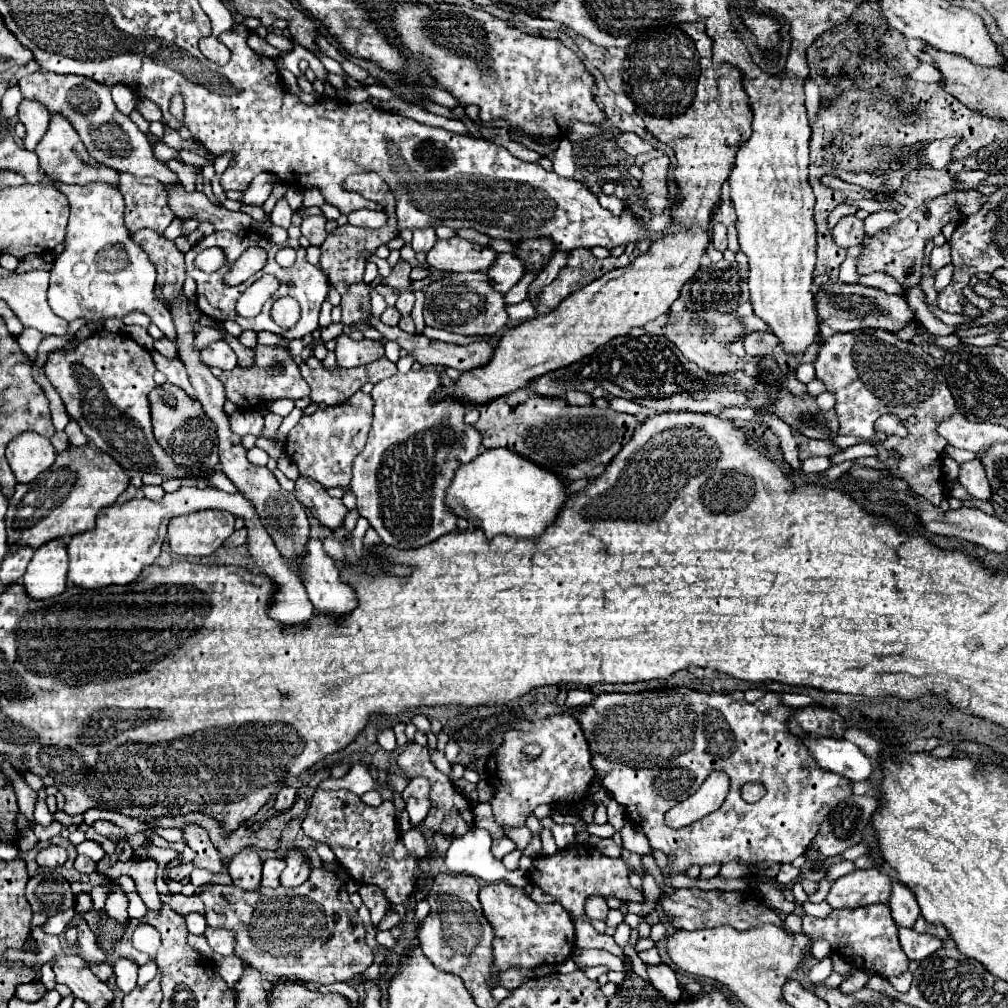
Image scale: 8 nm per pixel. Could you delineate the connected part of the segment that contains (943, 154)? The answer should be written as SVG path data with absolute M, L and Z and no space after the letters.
M949 137L949 139L941 139L941 141L933 141L925 147L925 165L933 167L933 169L941 169L951 161L951 153L955 149L955 145L961 139L957 137Z

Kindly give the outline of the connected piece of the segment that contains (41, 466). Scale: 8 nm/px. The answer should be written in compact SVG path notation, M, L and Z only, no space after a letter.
M23 433L7 447L7 463L19 483L33 481L41 471L49 469L55 461L55 447L51 441L37 433Z

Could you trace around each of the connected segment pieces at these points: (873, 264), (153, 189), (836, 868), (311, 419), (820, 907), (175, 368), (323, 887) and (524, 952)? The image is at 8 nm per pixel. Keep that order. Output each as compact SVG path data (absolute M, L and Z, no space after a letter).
M949 191L941 197L935 197L935 199L921 203L915 211L911 211L899 223L883 229L875 235L867 235L867 239L861 247L861 253L857 257L857 273L869 275L873 271L881 271L881 273L895 277L903 287L919 285L925 241L929 237L939 235L943 225L947 225L949 221L963 223L969 215L977 213L983 203L985 203L985 197L981 197L977 191Z
M119 175L117 189L125 197L125 227L131 233L145 227L163 233L175 219L169 201L165 199L165 187L157 179Z
M839 861L839 863L833 863L833 865L829 865L827 867L827 873L825 873L825 877L833 883L837 877L841 877L841 875L847 875L849 871L853 871L855 867L853 867L853 863L851 861Z
M357 391L347 405L317 409L313 415L301 417L301 421L291 429L285 441L285 453L297 463L303 477L315 479L325 489L329 487L349 487L353 459L361 453L367 433L373 421L373 399L371 395Z
M807 901L802 907L804 912L808 913L807 915L817 918L825 918L832 911L832 907L826 901L822 901L821 904Z
M153 347L149 349L151 357L153 357L153 363L157 367L157 371L161 371L169 383L181 387L187 395L193 397L193 387L191 387L191 381L187 377L187 371L185 371L185 365L181 363L181 359L169 359L169 357L163 357L159 351L155 351Z
M323 867L313 869L311 875L309 875L309 879L307 879L303 885L295 887L295 889L277 887L277 889L259 889L259 891L249 893L249 891L237 889L235 885L213 885L213 887L209 887L207 891L203 891L199 897L201 897L203 903L205 903L207 923L209 923L211 927L225 927L225 929L235 931L235 939L237 939L237 943L235 943L235 955L241 957L241 959L243 959L247 965L251 965L253 969L261 971L265 977L291 977L291 979L303 979L305 983L315 983L315 985L323 987L323 985L333 985L333 983L347 981L347 979L351 979L351 977L363 973L369 965L373 965L373 953L371 953L371 949L369 949L367 943L365 943L365 925L363 925L363 921L359 919L357 909L355 909L355 907L351 905L351 901L349 901L349 893L345 891L345 883L343 883L335 873L331 873L331 871L323 869Z
M505 881L485 885L479 891L479 901L487 921L495 931L493 939L493 967L507 971L511 967L535 969L541 965L559 965L573 953L575 927L569 913L559 903L535 903L523 889Z

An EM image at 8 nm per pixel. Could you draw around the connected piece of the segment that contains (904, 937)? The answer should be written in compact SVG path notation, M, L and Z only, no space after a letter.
M899 927L899 943L905 951L905 955L913 961L923 961L925 957L929 957L931 953L935 953L937 949L943 947L943 941L933 937L933 935L919 935L913 929L905 929Z

